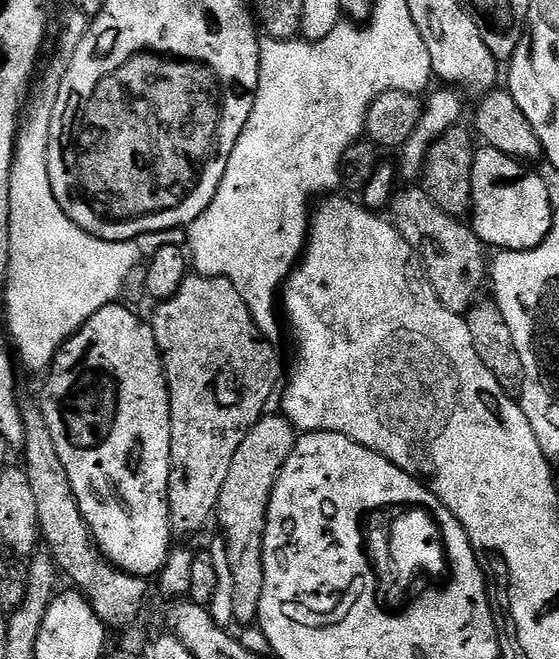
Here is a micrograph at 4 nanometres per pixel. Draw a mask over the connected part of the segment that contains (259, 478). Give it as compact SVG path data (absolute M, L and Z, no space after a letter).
M281 413L266 414L250 431L244 433L241 446L238 446L230 471L226 474L226 482L222 486L222 494L218 498L218 506L214 513L215 519L220 519L219 535L224 538L227 557L230 560L231 580L234 581L233 618L237 625L252 626L257 623L262 602L262 582L264 581L264 531L268 521L268 507L274 486L282 474L282 466L286 458L293 452L298 439L297 429Z

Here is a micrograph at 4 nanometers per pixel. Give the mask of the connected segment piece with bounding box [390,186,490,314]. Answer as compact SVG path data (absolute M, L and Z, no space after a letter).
M408 186L405 192L397 191L390 205L390 219L396 228L410 242L428 273L428 281L434 286L442 306L451 312L467 313L481 295L480 287L486 284L486 273L490 264L484 261L485 245L481 244L475 232L463 219L438 210L434 202L424 193L423 187Z

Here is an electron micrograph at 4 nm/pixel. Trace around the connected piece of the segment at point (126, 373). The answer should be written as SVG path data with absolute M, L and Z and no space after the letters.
M120 302L107 304L102 310L98 310L98 314L91 316L56 353L52 360L52 367L46 373L42 399L38 407L44 413L46 426L50 426L54 446L58 449L58 458L62 458L62 466L66 466L70 486L74 486L74 498L78 498L78 506L82 510L84 520L88 523L88 529L92 531L92 536L97 546L100 547L100 551L103 552L109 564L115 564L117 568L122 569L123 572L129 572L131 576L155 577L164 569L164 563L168 561L168 553L174 547L174 533L170 526L170 514L168 513L168 483L172 469L168 379L164 377L164 362L160 355L160 348L156 345L151 323L145 317L143 320L136 310Z

